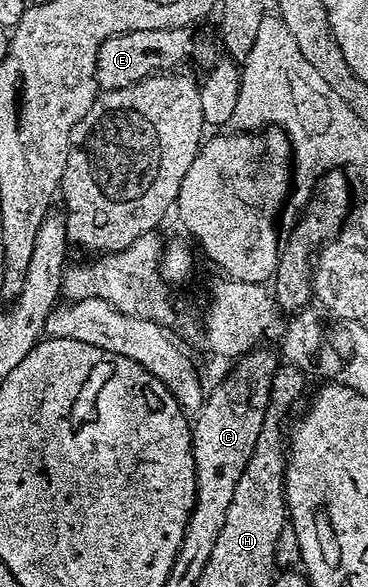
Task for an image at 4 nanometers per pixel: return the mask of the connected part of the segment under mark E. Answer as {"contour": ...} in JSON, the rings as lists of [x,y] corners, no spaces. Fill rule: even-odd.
{"contour":[[[193,26],[176,29],[140,29],[108,37],[100,45],[96,53],[96,69],[94,76],[102,91],[124,89],[128,85],[136,85],[150,75],[178,69],[185,59],[195,59],[198,63],[211,62],[214,47],[202,35],[194,32]]]}

